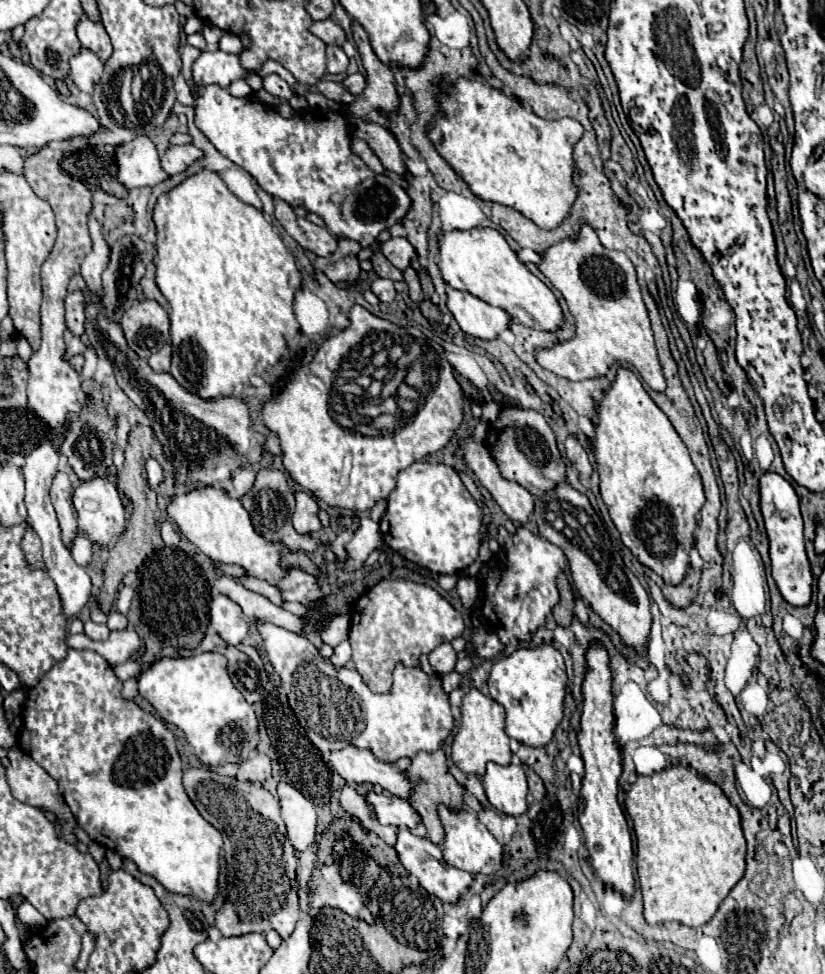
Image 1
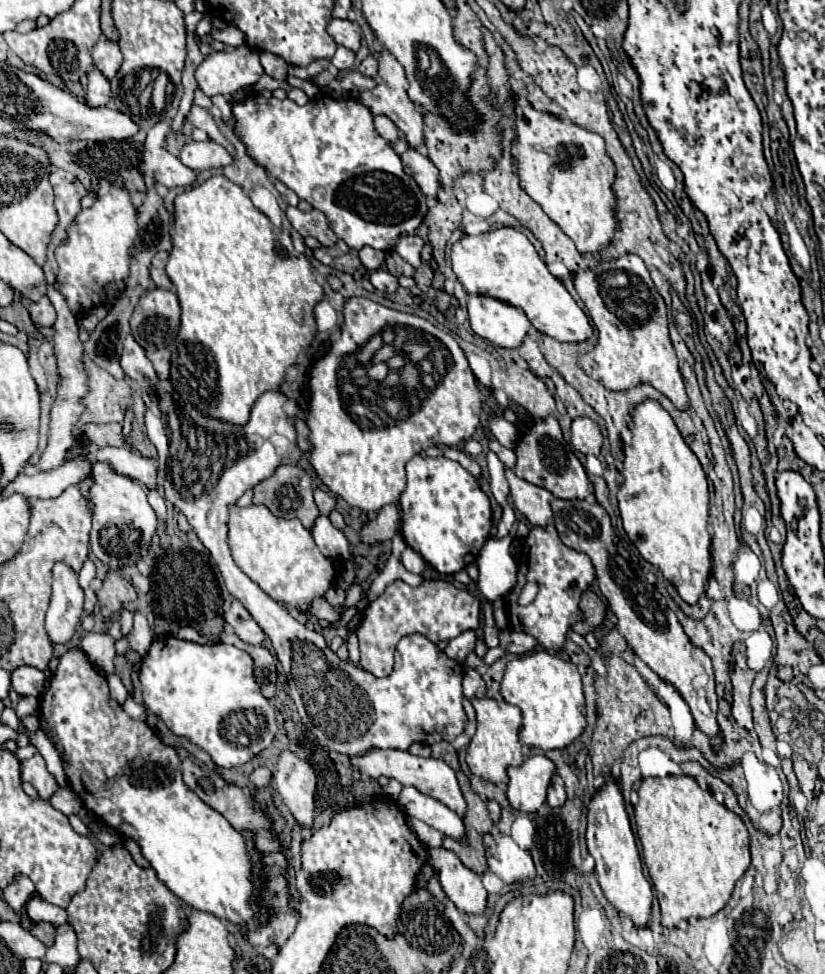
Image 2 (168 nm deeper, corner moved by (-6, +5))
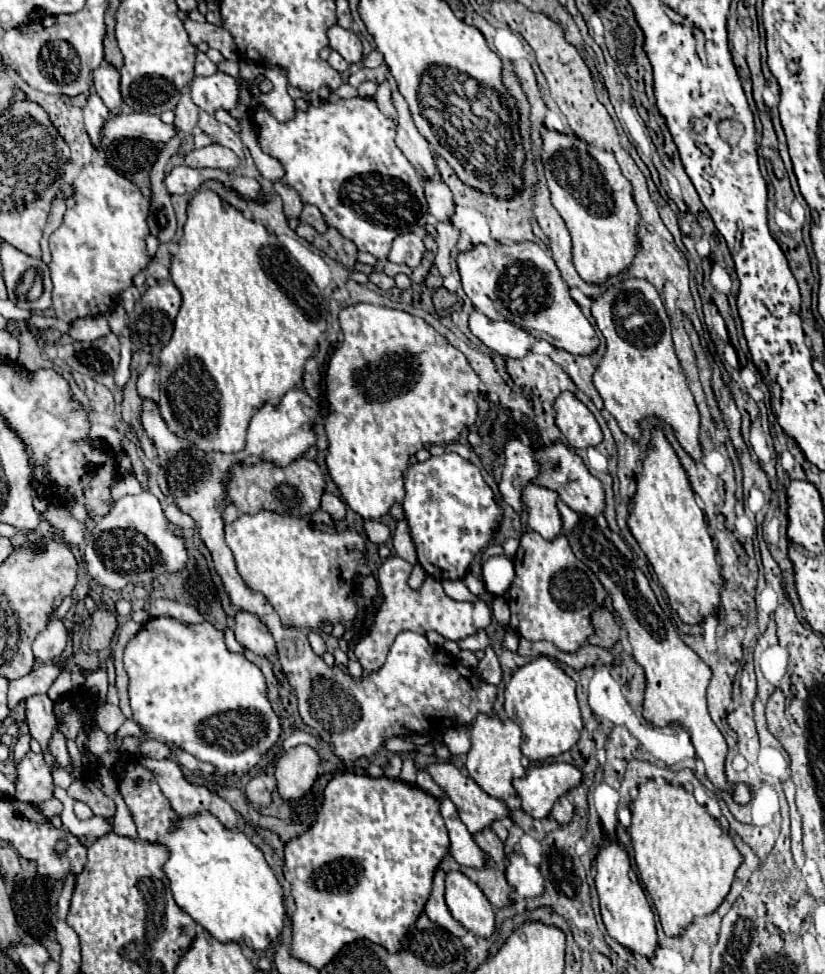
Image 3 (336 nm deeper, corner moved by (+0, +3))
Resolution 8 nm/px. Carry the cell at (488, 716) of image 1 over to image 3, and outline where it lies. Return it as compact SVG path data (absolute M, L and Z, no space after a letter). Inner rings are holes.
M478 713L476 721L470 727L470 739L472 747L468 751L466 759L466 769L468 775L478 783L482 791L496 799L506 799L510 795L516 795L512 787L512 779L524 775L524 767L520 763L522 753L520 753L520 741L522 741L522 731L512 719L500 719L498 715L486 715Z

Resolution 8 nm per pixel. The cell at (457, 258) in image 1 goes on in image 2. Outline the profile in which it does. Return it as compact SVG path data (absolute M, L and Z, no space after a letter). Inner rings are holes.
M502 227L478 237L462 237L452 247L452 269L468 293L494 297L520 307L530 323L544 335L562 343L582 343L594 333L586 313L578 307L562 281L548 271L528 237L514 227Z

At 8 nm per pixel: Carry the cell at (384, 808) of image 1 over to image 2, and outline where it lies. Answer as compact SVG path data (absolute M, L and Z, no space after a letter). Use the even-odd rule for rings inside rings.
M412 785L404 787L398 797L398 803L410 817L424 821L426 825L438 829L442 835L458 839L458 841L466 839L464 821L442 801L420 793L416 787L412 787Z

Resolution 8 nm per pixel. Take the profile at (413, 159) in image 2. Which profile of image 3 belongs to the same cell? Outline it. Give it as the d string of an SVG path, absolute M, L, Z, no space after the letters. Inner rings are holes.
M438 179L424 181L424 193L428 199L428 209L438 221L444 221L452 215L452 211L454 211L452 193L442 181L438 181Z

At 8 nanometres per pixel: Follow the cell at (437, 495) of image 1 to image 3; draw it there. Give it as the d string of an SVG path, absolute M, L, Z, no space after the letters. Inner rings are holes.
M444 453L424 463L410 465L408 481L404 475L404 483L406 497L402 507L416 545L418 563L438 581L462 579L474 555L492 541L494 529L502 517L494 493L484 483L480 469L456 453Z

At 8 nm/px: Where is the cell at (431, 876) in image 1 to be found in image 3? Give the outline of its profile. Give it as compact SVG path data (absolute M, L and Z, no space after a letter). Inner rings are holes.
M460 871L446 873L446 905L456 921L468 931L490 937L494 931L494 909L480 887Z

